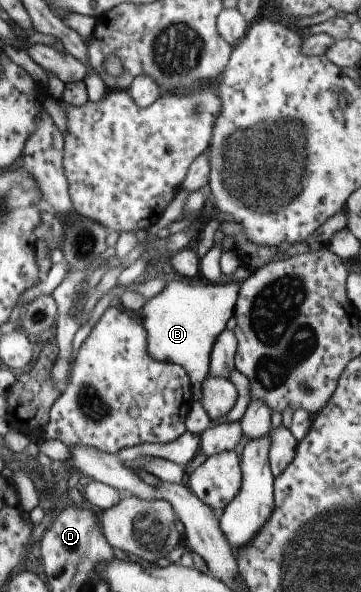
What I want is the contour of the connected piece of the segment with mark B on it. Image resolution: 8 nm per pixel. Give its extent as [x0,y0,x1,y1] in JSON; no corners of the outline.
[137,279,241,401]

